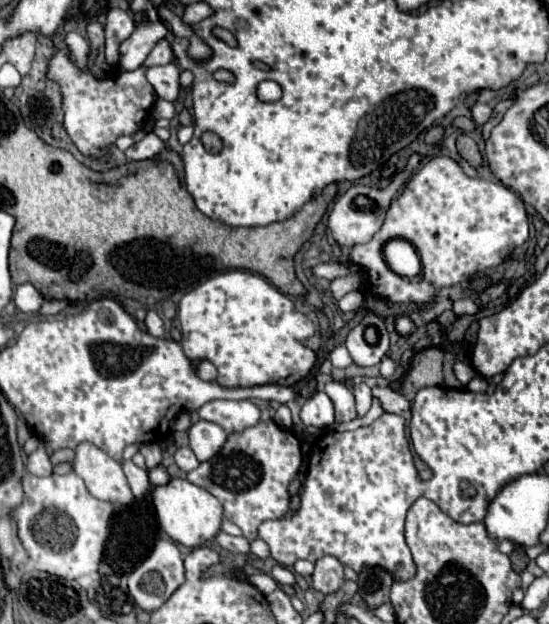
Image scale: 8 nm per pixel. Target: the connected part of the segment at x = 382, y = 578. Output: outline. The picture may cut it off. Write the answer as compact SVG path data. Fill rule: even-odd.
M364 567L358 573L358 583L360 583L360 595L366 601L368 607L378 607L382 603L390 603L390 585L394 577L382 569L382 567Z

